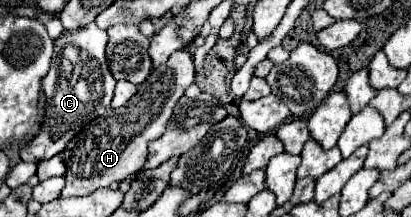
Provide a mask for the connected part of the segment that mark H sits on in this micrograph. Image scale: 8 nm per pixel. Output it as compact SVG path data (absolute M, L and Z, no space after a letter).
M193 41L183 45L183 49L177 49L165 65L153 69L151 77L139 85L139 91L133 95L133 99L127 101L125 107L109 109L105 115L99 115L67 143L61 153L63 163L67 165L61 197L83 197L99 187L109 187L111 183L137 173L145 165L147 143L165 133L165 125L173 113L175 103L195 81L193 57L189 49L191 45Z

